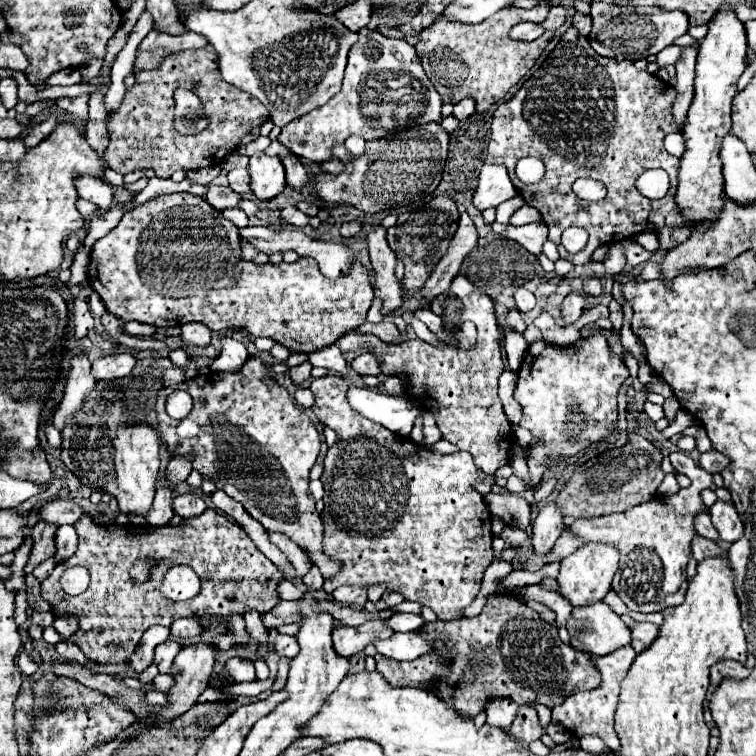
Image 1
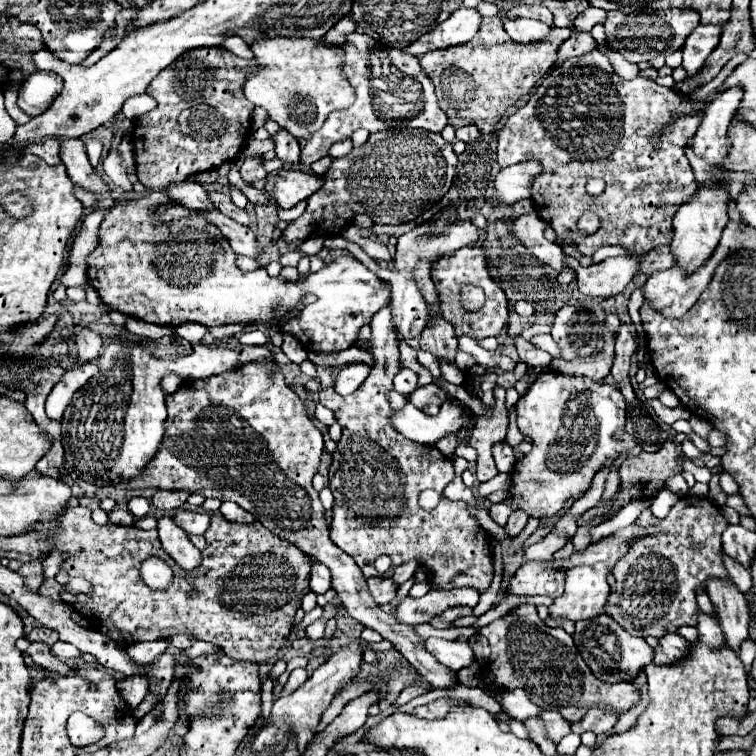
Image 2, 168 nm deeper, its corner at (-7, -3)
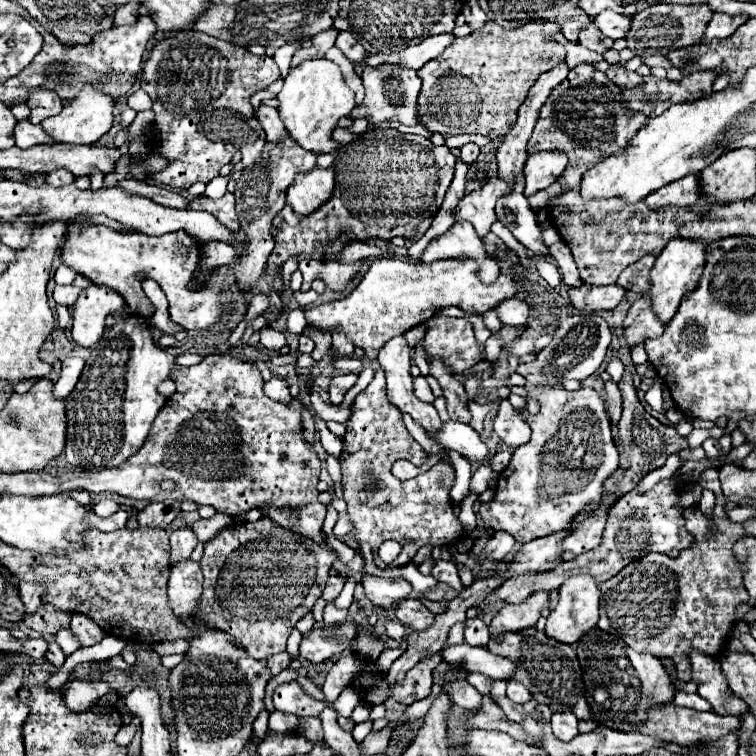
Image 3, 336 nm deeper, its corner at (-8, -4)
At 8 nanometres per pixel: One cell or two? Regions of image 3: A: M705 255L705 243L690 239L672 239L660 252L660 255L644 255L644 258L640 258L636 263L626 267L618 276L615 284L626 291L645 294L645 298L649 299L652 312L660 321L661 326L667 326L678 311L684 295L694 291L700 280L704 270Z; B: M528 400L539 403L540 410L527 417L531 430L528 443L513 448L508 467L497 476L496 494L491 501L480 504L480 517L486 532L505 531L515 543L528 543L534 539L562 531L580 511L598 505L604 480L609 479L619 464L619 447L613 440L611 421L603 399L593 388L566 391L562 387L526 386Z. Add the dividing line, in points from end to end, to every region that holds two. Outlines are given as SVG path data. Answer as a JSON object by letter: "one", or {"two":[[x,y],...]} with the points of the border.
{"A":{"two":[[655,256],[648,271],[648,290],[645,294]]},"B":"one"}

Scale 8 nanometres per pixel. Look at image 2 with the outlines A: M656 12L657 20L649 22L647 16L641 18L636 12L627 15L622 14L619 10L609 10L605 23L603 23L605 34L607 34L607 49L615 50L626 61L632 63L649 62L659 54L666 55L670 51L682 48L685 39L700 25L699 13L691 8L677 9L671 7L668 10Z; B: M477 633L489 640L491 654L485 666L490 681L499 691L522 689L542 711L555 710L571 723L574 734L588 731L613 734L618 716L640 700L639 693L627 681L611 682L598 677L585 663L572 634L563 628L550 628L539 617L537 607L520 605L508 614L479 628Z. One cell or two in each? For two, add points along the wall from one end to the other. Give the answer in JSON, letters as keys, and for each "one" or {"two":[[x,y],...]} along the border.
{"A":"one","B":{"two":[[618,715],[612,707],[593,705],[577,721],[571,723]]}}

